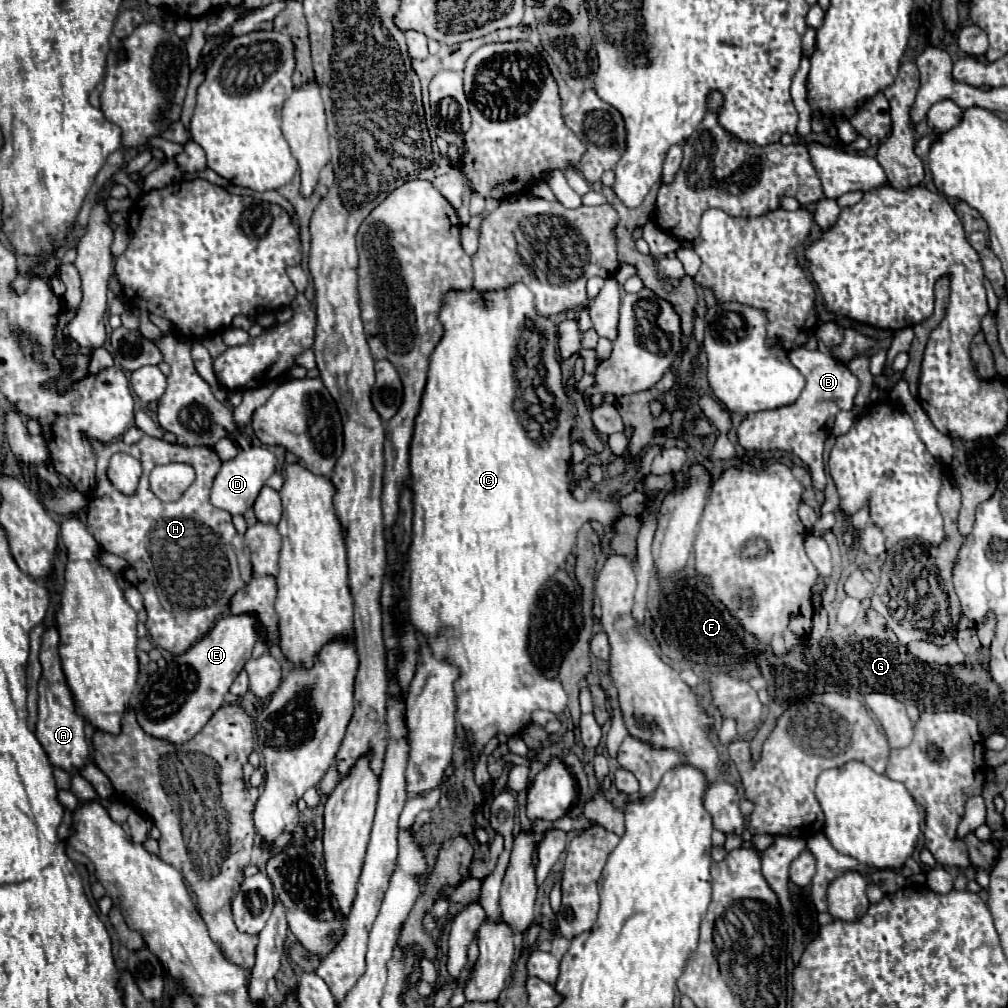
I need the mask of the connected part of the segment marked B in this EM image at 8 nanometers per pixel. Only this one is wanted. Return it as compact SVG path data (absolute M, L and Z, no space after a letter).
M797 347L789 353L791 363L807 377L807 385L795 401L795 405L787 405L783 409L773 409L773 411L763 411L763 413L753 413L747 415L739 429L739 445L745 451L789 451L797 455L811 471L813 475L813 487L817 491L825 491L827 479L823 471L823 443L829 437L829 431L833 427L835 415L845 409L853 409L853 397L859 389L857 377L841 363L835 361L831 355L819 355L819 351L809 351L805 347Z

